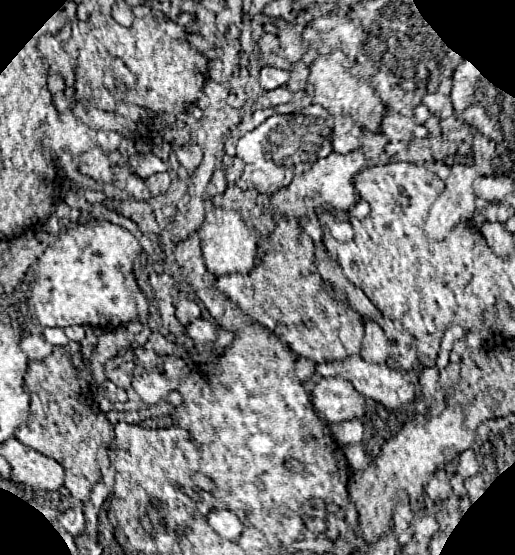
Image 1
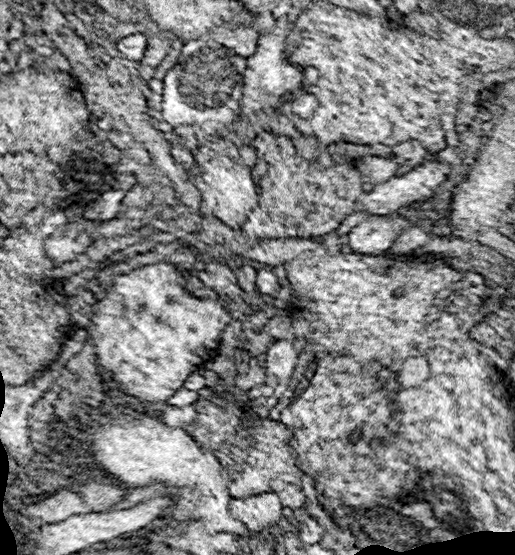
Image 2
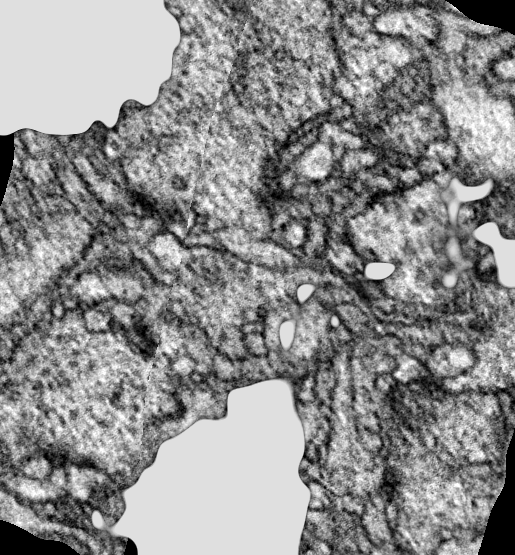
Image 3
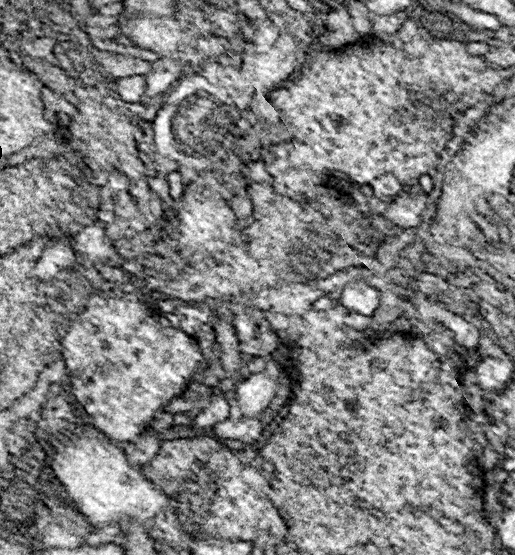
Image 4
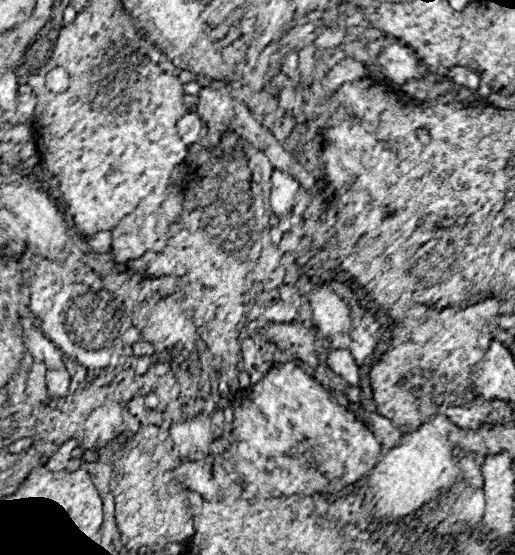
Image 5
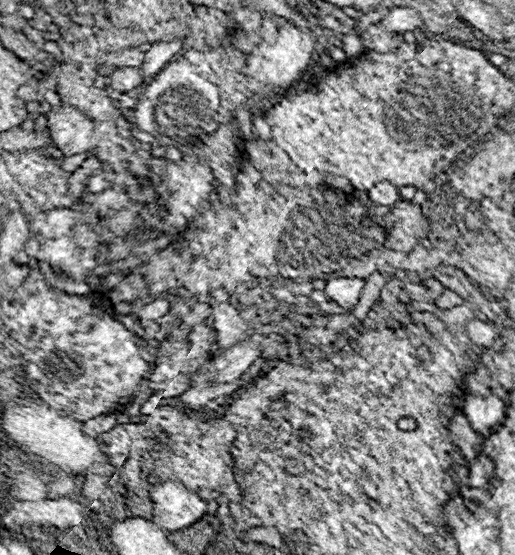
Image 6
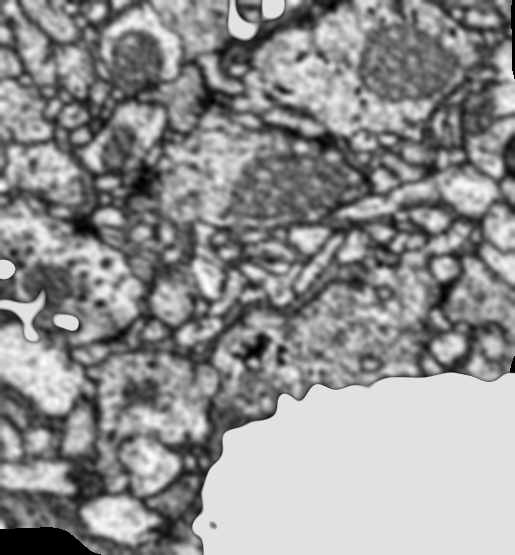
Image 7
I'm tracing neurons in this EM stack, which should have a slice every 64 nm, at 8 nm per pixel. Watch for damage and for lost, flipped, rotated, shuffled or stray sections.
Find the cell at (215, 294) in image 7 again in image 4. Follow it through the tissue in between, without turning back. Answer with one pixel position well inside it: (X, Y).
(247, 330)

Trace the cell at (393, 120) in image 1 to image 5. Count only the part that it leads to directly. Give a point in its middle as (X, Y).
(3, 274)

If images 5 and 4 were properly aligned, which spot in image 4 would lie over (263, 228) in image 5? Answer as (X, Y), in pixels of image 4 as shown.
(322, 289)

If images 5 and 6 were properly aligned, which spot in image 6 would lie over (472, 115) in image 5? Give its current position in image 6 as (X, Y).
(434, 475)

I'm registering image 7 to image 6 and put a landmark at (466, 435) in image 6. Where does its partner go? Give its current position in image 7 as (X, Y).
(431, 368)

